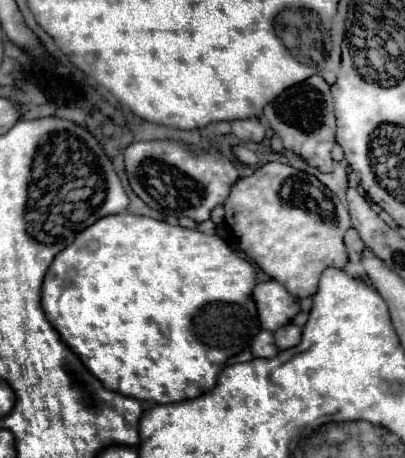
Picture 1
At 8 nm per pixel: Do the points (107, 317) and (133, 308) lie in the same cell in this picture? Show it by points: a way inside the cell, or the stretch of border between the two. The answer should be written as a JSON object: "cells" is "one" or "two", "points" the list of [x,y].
{"cells":"one","points":[[112,309],[125,314]]}

